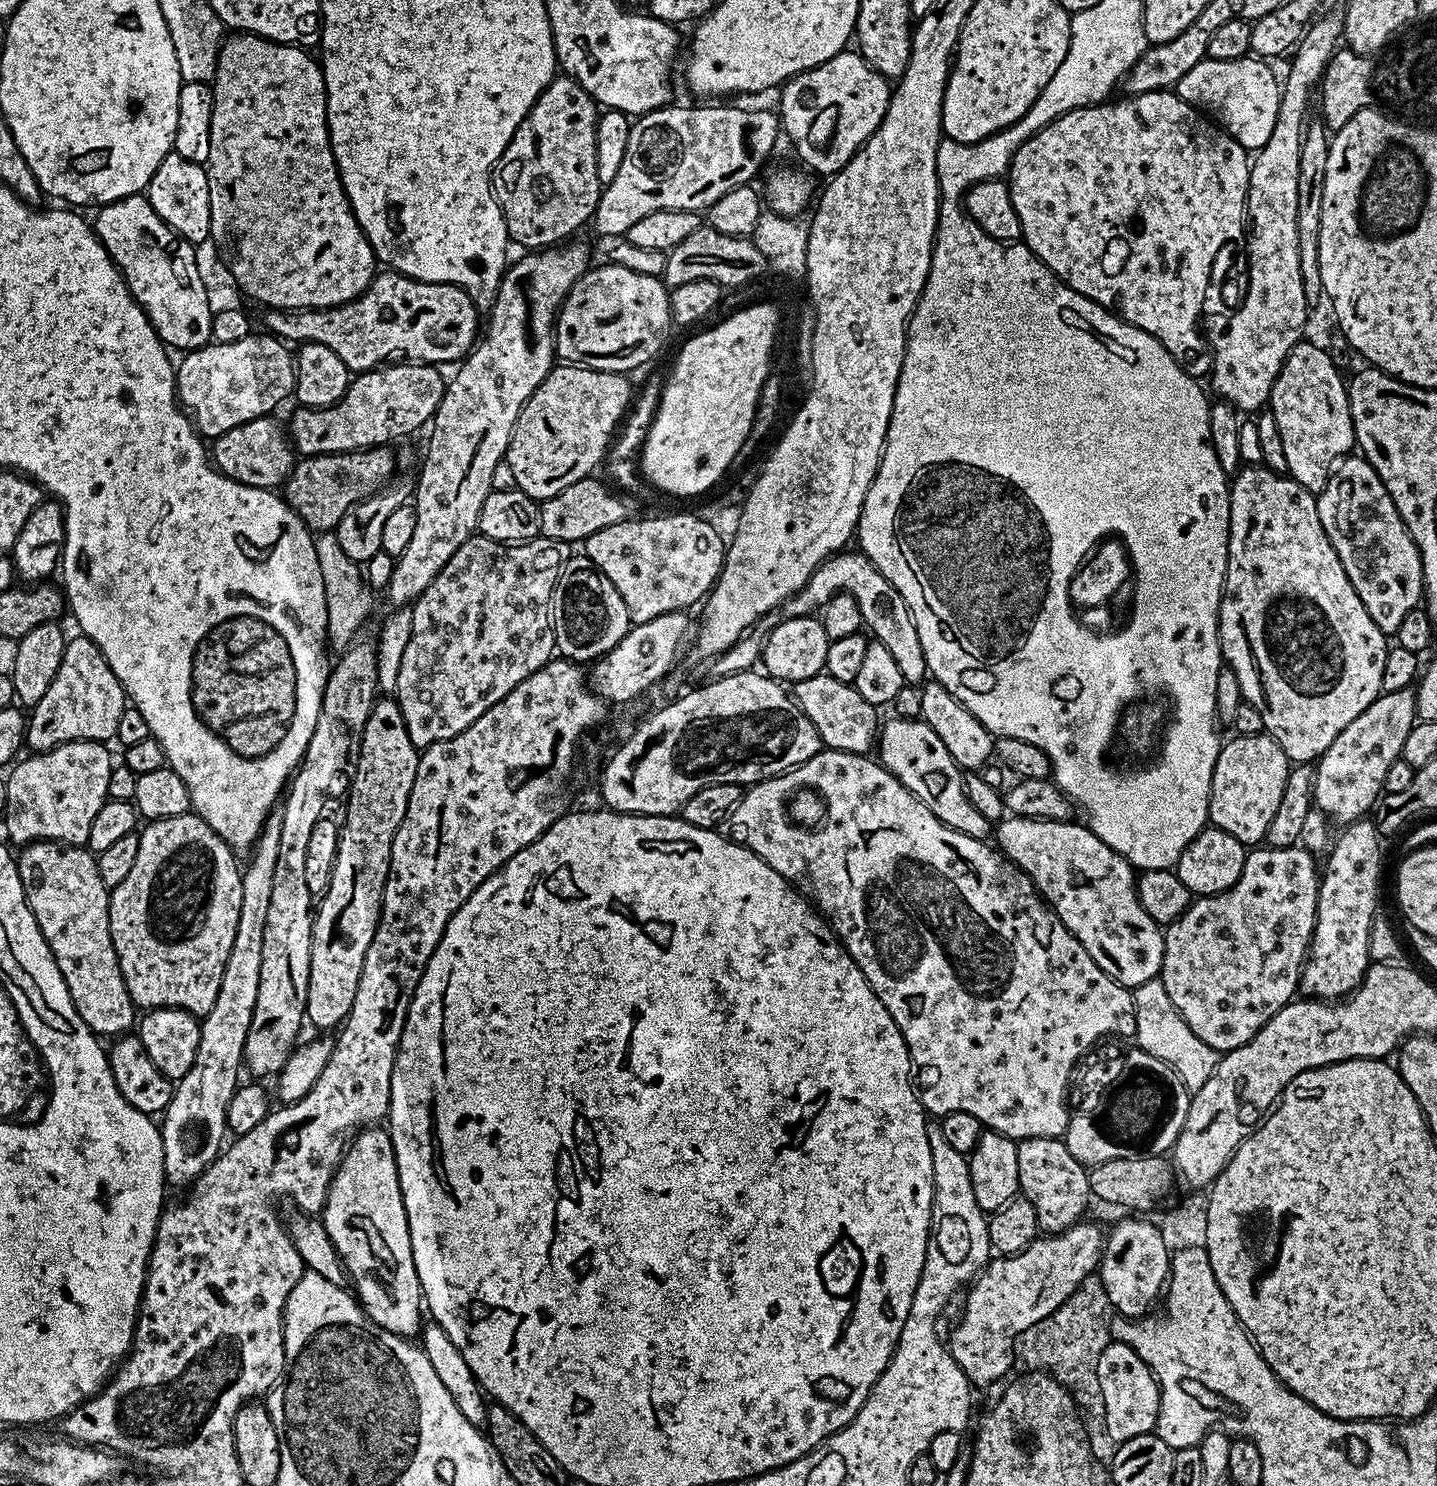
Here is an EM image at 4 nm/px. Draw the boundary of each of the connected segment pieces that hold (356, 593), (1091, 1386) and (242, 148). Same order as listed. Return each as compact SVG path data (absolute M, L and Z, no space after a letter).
M335 531L321 532L313 539L315 554L318 555L319 570L322 572L323 590L326 594L327 630L329 647L336 652L344 651L358 634L370 608L371 589L365 584L359 565L342 554Z
M1092 1273L1083 1279L1079 1289L1054 1314L1018 1333L1010 1349L1015 1359L1028 1366L1029 1371L1047 1371L1072 1394L1077 1409L1083 1412L1086 1446L1093 1458L1107 1468L1112 1465L1119 1443L1106 1427L1105 1399L1097 1368L1102 1350L1112 1342L1110 1309L1109 1296L1099 1273Z
M232 34L220 46L220 57L216 63L216 79L211 81L212 121L210 122L210 158L207 162L208 185L210 186L210 226L211 243L216 243L230 275L240 288L245 288L256 300L261 300L268 308L295 310L297 308L333 308L355 300L368 288L378 271L376 255L372 253L370 242L364 236L348 196L340 181L336 159L332 153L332 143L328 137L328 95L324 93L324 73L321 65L307 56L305 49L291 44L275 44L273 40L263 40L251 34Z

